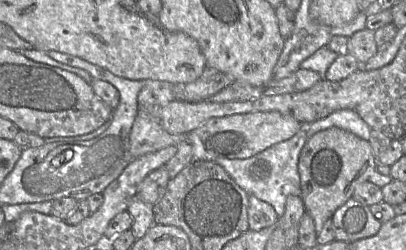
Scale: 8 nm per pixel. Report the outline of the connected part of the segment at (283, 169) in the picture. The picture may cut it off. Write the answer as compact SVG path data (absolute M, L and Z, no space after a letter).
M306 125L290 139L277 143L247 159L216 159L214 162L223 167L231 178L246 191L258 199L269 203L278 217L285 212L286 199L290 195L301 196L298 160L300 152L308 140Z

